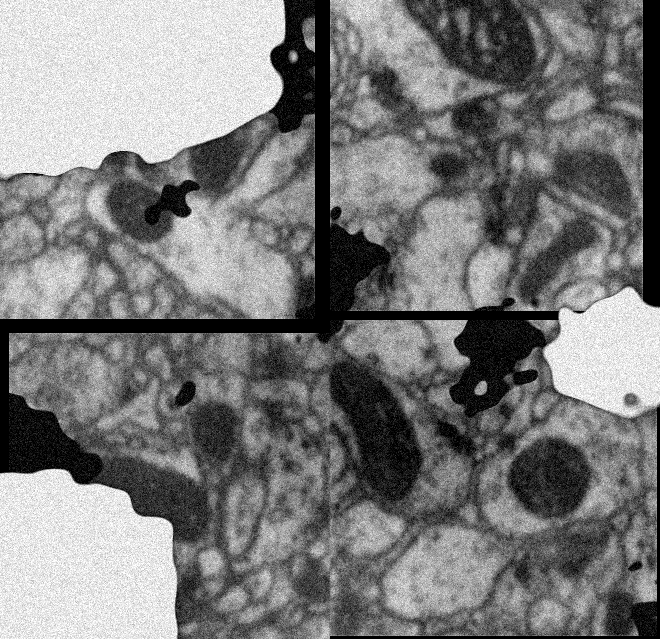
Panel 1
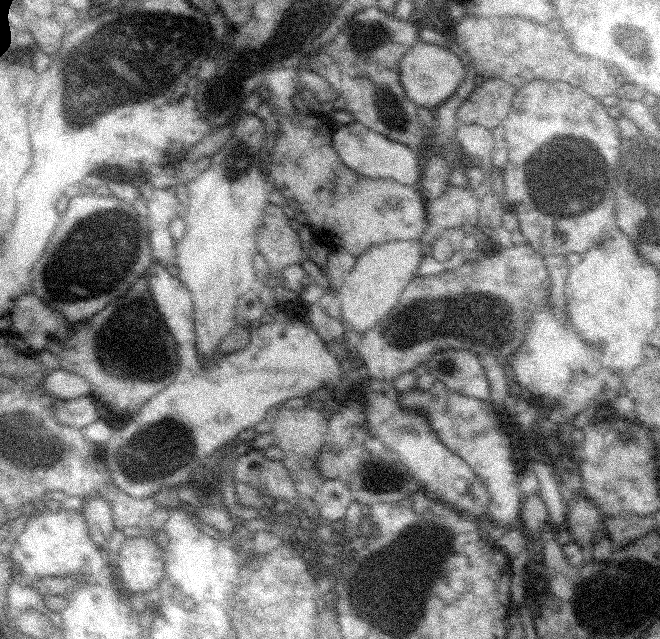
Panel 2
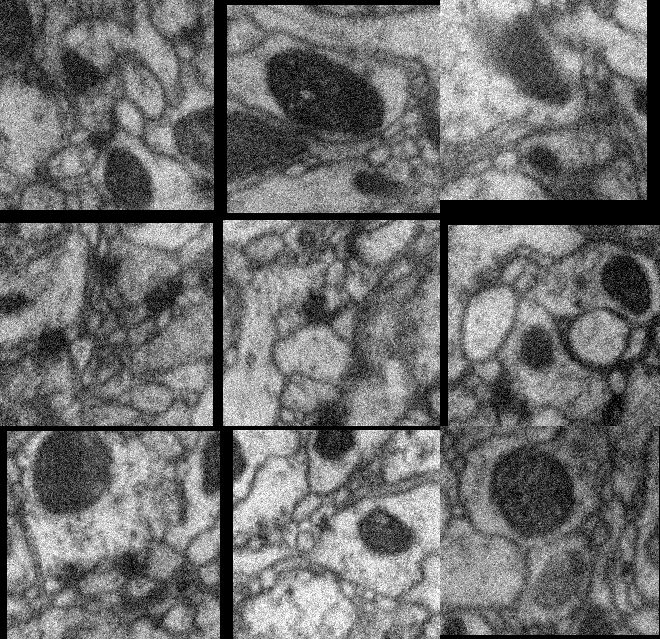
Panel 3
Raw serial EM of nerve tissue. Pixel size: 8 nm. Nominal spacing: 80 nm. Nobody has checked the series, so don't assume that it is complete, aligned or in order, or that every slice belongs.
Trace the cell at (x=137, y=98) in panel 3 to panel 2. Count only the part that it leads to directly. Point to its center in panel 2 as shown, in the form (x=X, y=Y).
(x=80, y=412)

